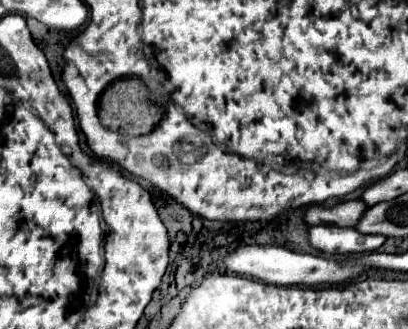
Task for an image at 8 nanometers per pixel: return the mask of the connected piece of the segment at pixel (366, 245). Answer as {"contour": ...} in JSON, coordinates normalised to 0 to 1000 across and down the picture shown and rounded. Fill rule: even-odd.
{"contour":[[[806,684],[757,690],[757,739],[816,775],[860,775],[860,769],[909,769],[924,763],[949,720],[939,714],[890,714],[875,696],[836,696]]]}

